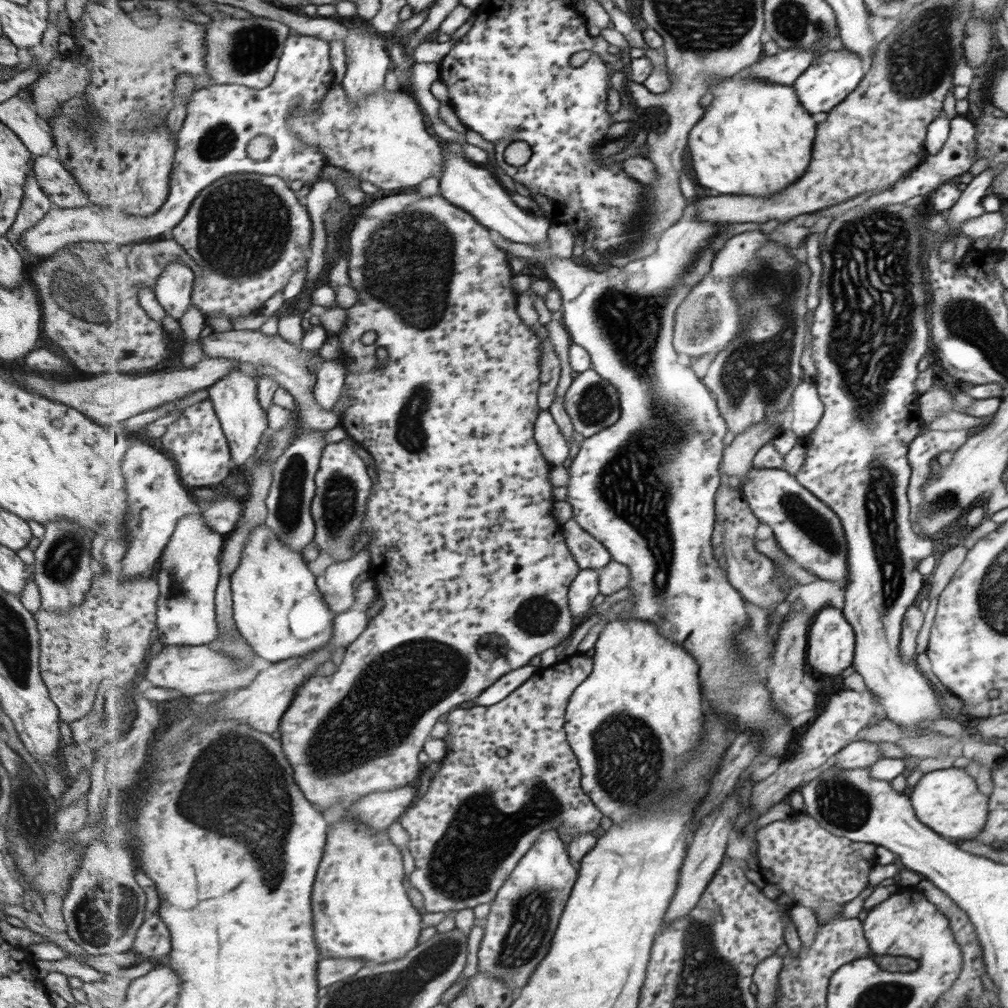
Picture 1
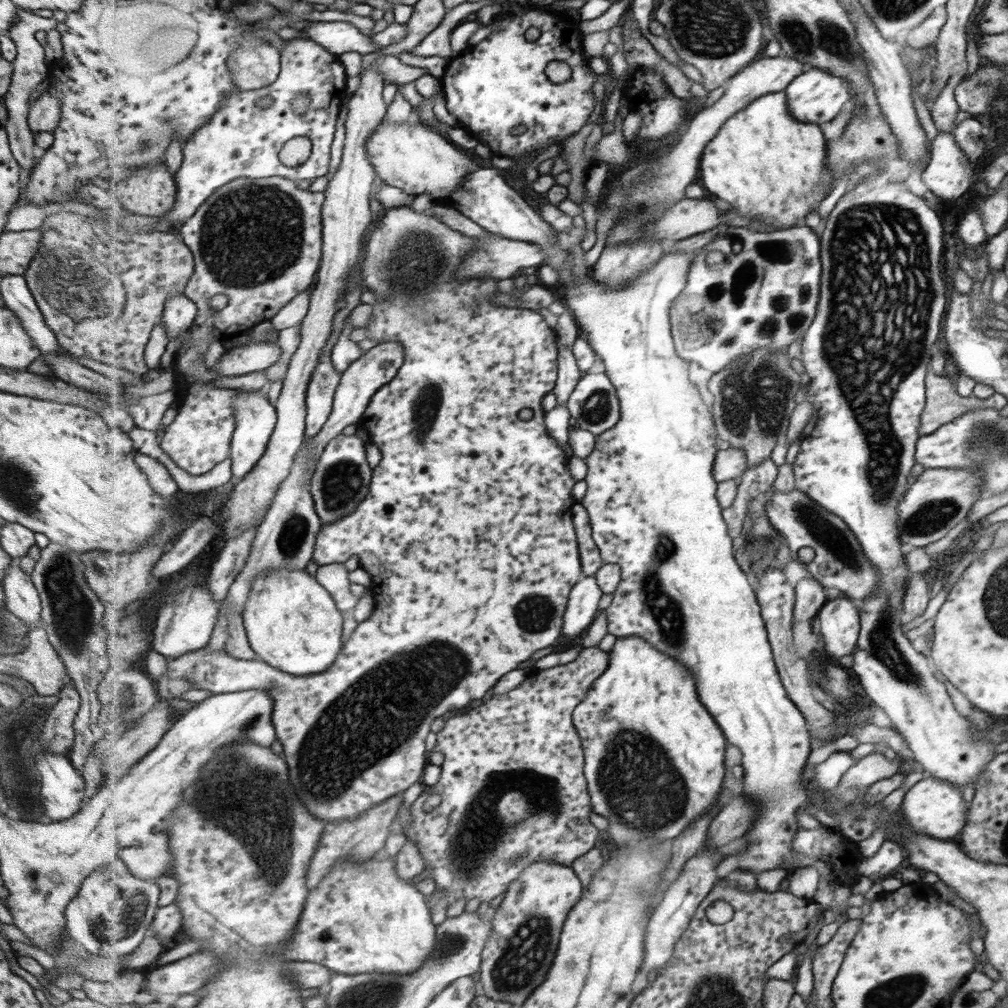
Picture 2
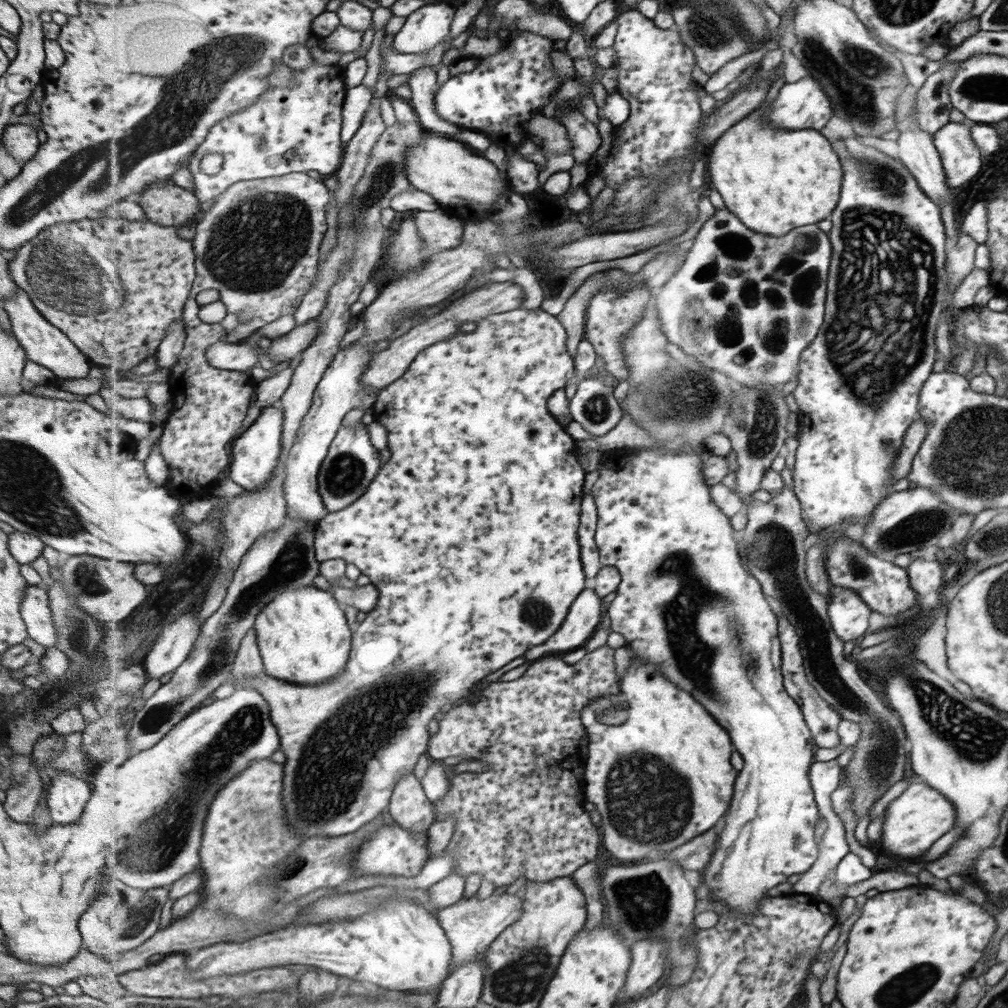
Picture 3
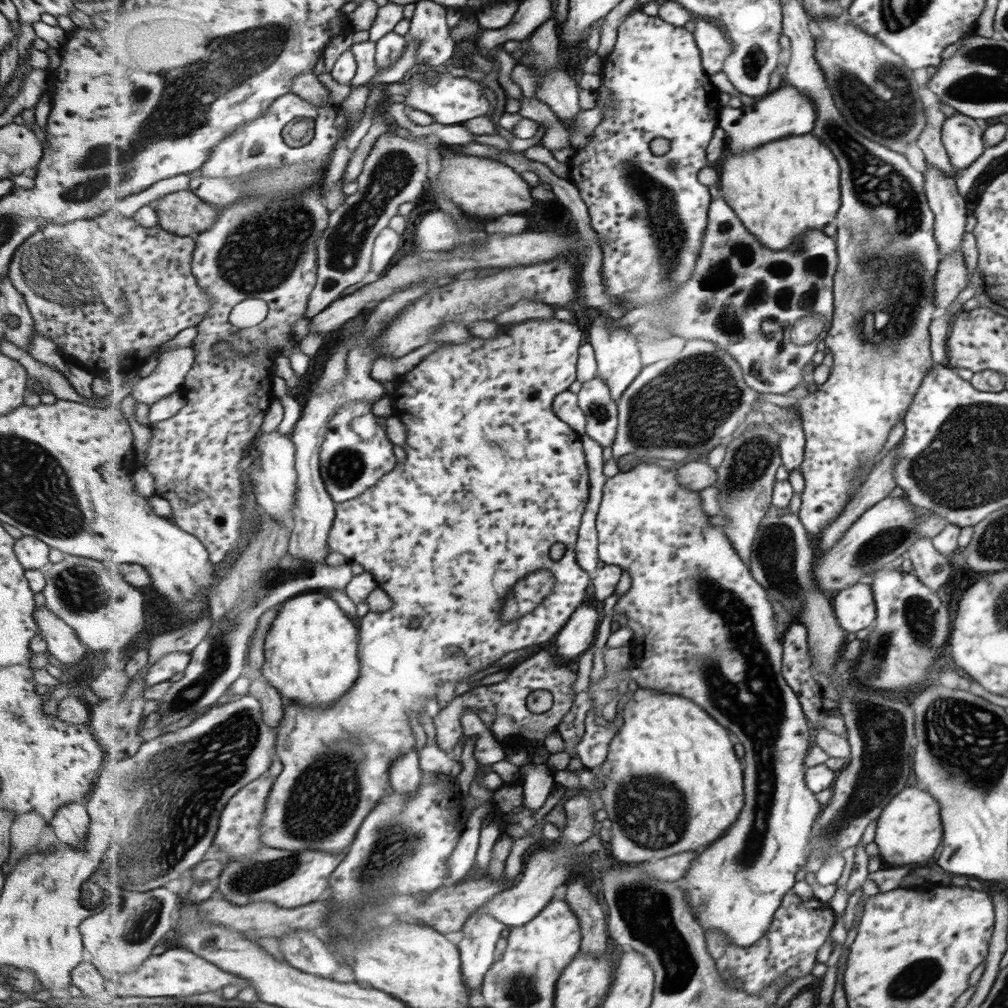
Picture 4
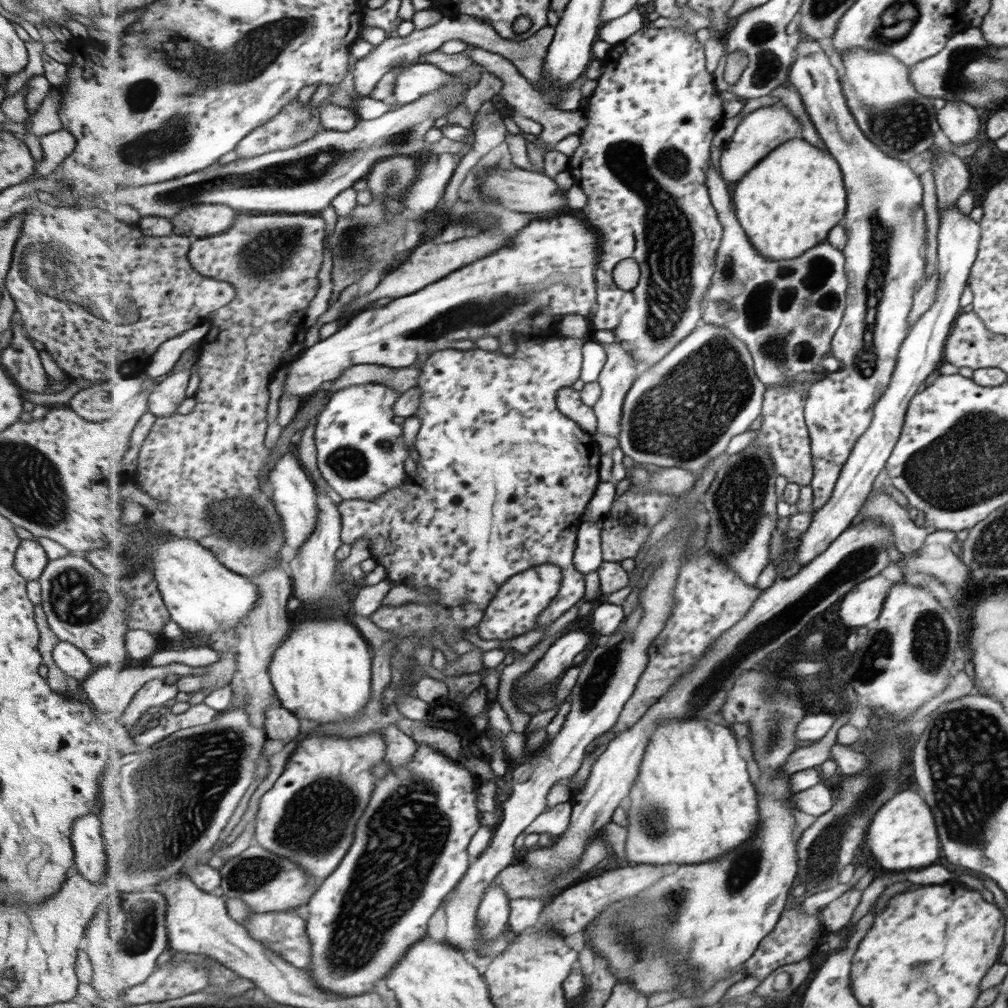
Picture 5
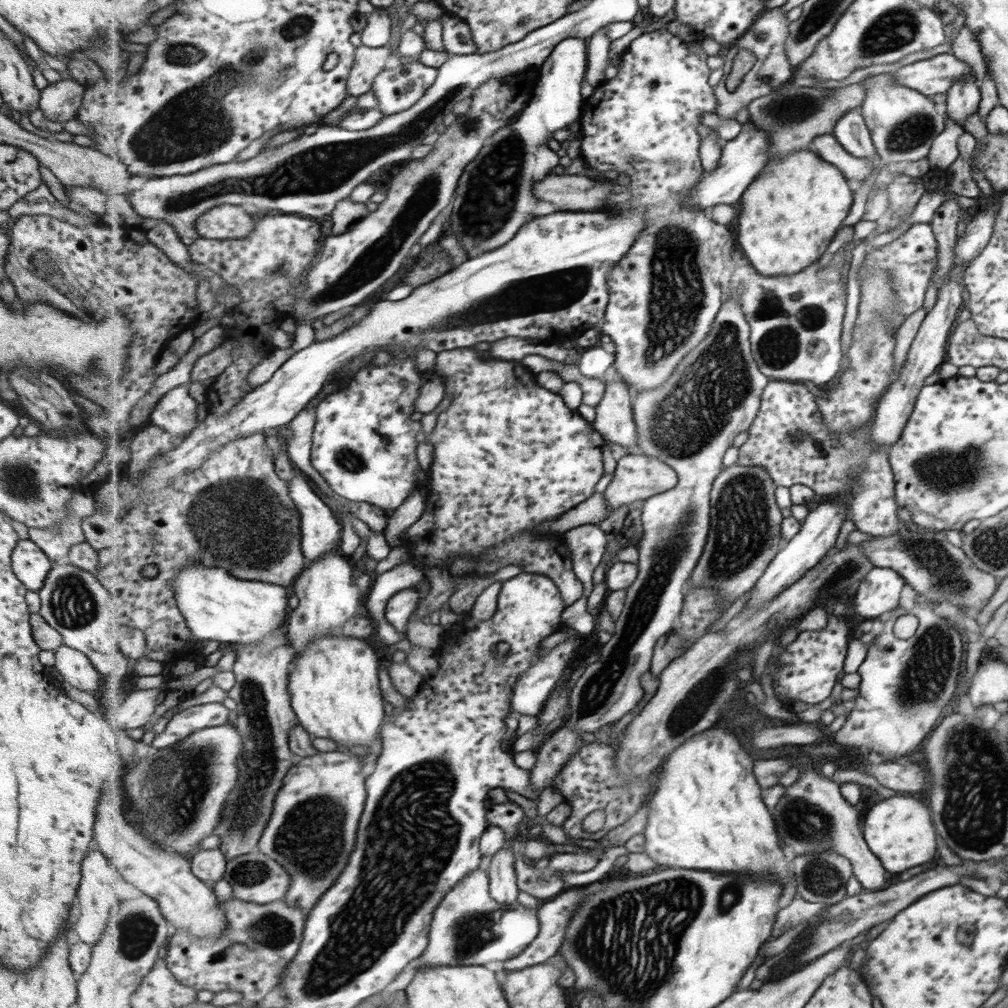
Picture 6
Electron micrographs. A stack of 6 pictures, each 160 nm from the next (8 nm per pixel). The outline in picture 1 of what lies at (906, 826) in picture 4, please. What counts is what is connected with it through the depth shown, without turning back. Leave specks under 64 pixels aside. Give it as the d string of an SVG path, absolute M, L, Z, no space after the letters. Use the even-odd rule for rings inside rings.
M948 767L931 770L908 789L909 800L916 809L921 824L928 825L933 832L944 838L969 840L979 834L988 820L987 796L977 792L975 779L967 775L963 768Z

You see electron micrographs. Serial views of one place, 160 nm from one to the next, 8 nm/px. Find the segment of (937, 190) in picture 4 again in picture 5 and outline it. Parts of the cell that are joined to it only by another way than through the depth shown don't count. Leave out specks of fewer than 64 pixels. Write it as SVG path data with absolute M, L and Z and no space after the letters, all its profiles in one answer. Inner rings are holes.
M955 205L938 208L938 227L936 230L937 274L936 297L933 304L911 325L907 338L899 348L899 358L896 359L895 370L887 391L877 401L872 411L872 420L867 430L856 440L847 462L841 467L839 478L831 498L812 514L808 530L802 532L797 540L792 562L802 566L812 561L835 537L850 525L853 517L860 512L871 483L879 470L884 468L891 449L898 439L905 411L911 398L916 394L917 387L929 374L934 374L943 362L944 344L952 327L953 319L959 314L959 295L967 285L968 272L977 256L977 246L980 239L980 227L969 215L962 215Z

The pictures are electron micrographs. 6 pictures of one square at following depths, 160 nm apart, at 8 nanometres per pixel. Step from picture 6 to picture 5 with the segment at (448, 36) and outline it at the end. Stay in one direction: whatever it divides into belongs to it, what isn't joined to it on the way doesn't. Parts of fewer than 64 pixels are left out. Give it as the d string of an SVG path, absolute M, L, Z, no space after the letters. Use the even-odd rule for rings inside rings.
M449 40L449 42L445 42L445 44L443 44L441 48L437 48L437 50L449 55L456 55L463 51L469 51L472 54L472 59L475 63L486 66L489 72L497 75L504 82L501 96L508 107L510 107L512 111L516 111L516 113L522 114L543 125L543 133L538 135L535 142L533 141L527 147L527 158L529 158L529 162L532 162L534 166L538 166L538 170L541 170L541 166L543 166L545 154L550 150L553 151L555 145L559 144L563 138L567 138L567 136L571 135L578 135L580 137L583 135L583 131L587 129L587 117L583 110L579 112L571 112L552 107L544 97L544 94L539 91L528 78L525 78L519 72L516 64L508 58L501 56L501 54L489 52L488 50L474 46L473 44L467 45L461 40Z

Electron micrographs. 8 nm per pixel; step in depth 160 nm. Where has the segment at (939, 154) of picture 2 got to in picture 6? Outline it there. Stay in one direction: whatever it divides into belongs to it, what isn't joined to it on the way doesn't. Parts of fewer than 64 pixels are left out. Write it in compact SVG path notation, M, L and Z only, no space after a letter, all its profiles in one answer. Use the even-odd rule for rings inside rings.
M973 75L957 80L946 93L945 112L955 125L961 127L965 118L977 111L979 102L978 85Z

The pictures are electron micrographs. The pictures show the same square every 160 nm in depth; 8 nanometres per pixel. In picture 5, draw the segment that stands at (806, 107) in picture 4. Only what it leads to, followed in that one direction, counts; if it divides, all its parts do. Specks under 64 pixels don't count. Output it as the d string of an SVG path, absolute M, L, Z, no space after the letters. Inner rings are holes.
M779 102L755 109L743 117L735 133L721 148L720 172L731 190L735 189L737 184L749 174L749 171L753 170L761 160L765 160L778 146L798 137L799 131L798 118L789 113L788 109Z

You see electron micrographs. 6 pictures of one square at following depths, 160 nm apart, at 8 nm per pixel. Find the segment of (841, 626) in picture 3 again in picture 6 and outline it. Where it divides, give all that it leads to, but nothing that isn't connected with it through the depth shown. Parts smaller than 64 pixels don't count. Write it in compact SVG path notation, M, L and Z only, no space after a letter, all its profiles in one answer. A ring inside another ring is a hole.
M874 566L859 581L851 602L854 616L867 621L896 608L904 584L903 578L894 570Z

